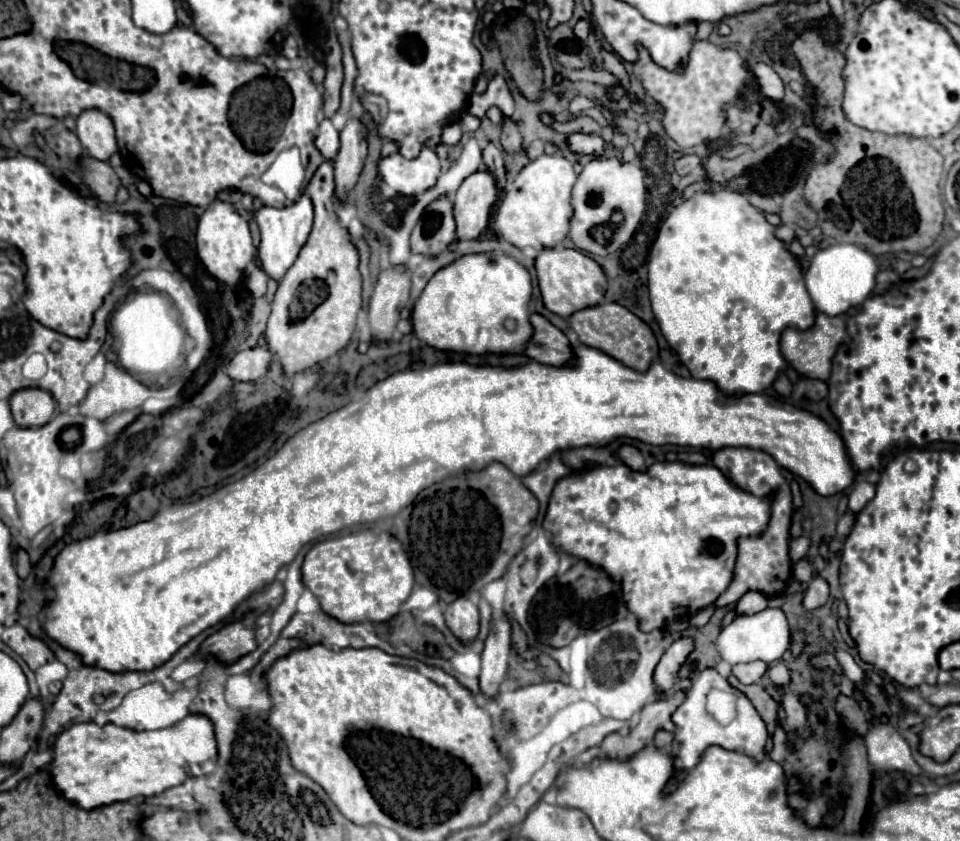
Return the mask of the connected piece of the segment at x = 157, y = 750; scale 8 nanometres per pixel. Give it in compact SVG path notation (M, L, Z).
M188 715L164 731L132 731L116 727L112 723L98 727L96 723L90 721L90 723L74 723L56 737L50 775L52 783L60 787L60 795L64 795L64 799L72 799L72 803L76 803L78 807L92 809L116 801L130 801L140 795L142 797L160 795L162 791L180 785L188 779L190 763L204 765L206 761L216 761L216 739L212 721L204 715Z

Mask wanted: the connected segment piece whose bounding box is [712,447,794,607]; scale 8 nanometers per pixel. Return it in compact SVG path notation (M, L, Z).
M724 447L712 455L714 467L724 471L724 475L742 491L748 491L756 497L768 497L770 499L770 521L764 533L756 537L744 537L738 545L738 557L736 557L736 571L732 577L732 583L728 589L716 599L718 607L726 607L736 603L744 593L748 591L760 591L766 597L782 595L792 579L792 563L788 557L788 543L790 543L790 527L792 513L792 493L786 479L778 467L778 463L764 451L756 451L750 447Z

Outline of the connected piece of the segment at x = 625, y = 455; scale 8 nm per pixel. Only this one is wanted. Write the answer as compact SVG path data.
M622 445L622 447L618 449L618 457L622 459L622 463L626 463L626 465L628 465L630 469L634 469L634 471L644 471L644 469L646 469L640 451L638 451L636 447L632 447L632 445Z

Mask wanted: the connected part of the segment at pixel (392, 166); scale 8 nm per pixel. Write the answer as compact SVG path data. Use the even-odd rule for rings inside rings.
M422 149L416 159L404 159L400 153L394 153L378 163L384 183L402 195L422 195L428 187L434 187L440 169L434 149Z

